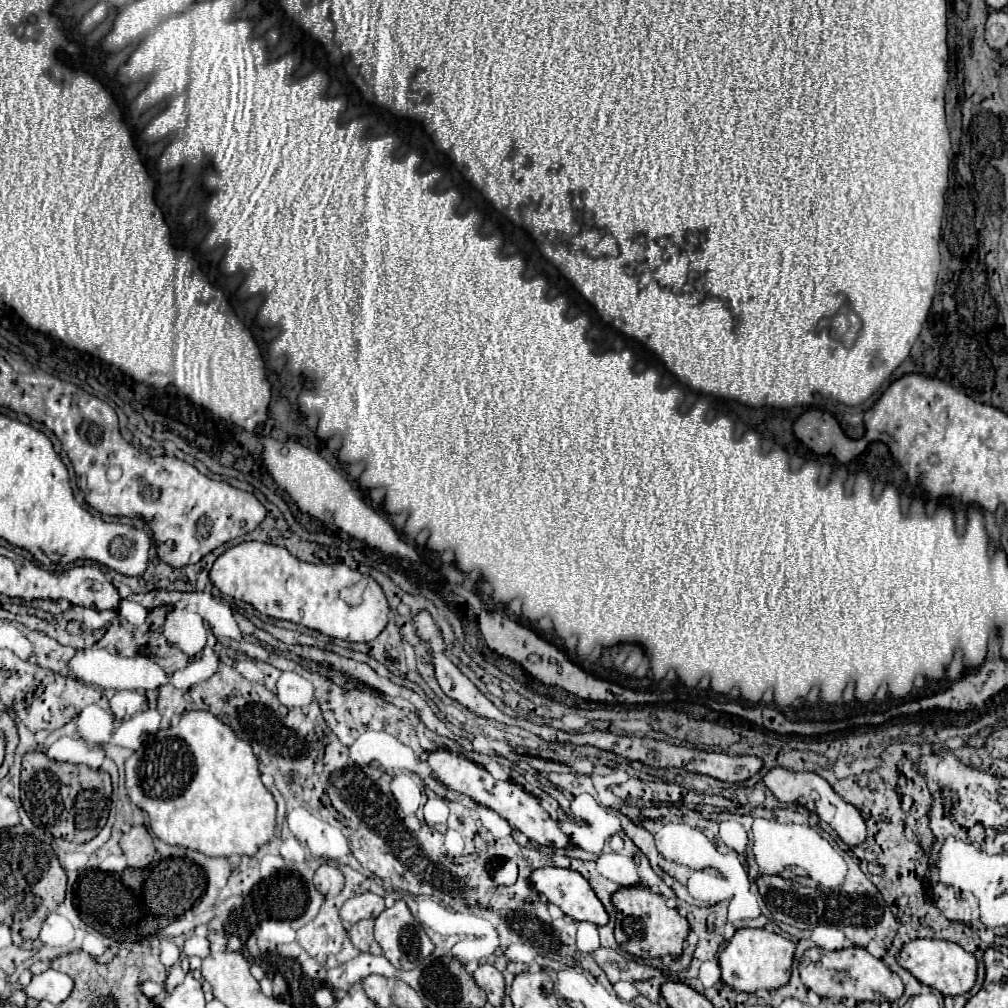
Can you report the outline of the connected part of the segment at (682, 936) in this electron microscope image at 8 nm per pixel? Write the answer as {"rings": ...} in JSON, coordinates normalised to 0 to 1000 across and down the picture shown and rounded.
{"rings":[[[629,879],[629,881],[617,881],[607,889],[607,895],[613,903],[611,909],[611,935],[613,938],[627,946],[637,948],[641,944],[645,950],[675,950],[679,942],[679,935],[685,925],[685,917],[681,911],[673,907],[671,901],[663,901],[659,891],[655,887],[649,887],[641,879]]]}

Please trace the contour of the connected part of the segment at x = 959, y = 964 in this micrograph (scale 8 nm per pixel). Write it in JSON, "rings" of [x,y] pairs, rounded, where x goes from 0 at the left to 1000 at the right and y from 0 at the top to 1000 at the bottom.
{"rings":[[[911,931],[911,933],[905,933],[905,935],[897,937],[897,940],[893,942],[889,952],[911,974],[931,982],[935,988],[958,986],[958,984],[964,982],[964,978],[968,974],[968,950],[962,944],[958,944],[956,940],[952,940],[950,937],[946,937],[946,935],[919,933],[919,931],[913,933]]]}

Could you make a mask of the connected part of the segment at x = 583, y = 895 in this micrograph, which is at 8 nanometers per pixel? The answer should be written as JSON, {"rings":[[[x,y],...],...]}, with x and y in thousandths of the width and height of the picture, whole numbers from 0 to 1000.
{"rings":[[[534,861],[528,865],[526,869],[528,879],[532,881],[532,885],[540,887],[544,891],[544,895],[552,897],[560,907],[567,909],[573,915],[587,915],[591,919],[601,919],[603,917],[603,905],[597,899],[597,895],[593,893],[593,889],[589,887],[589,883],[585,881],[583,873],[569,865],[569,863],[562,863],[562,861]]]}

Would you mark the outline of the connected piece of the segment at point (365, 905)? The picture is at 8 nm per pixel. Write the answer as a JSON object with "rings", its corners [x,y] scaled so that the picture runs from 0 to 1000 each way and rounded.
{"rings":[[[361,885],[351,891],[345,891],[337,903],[341,919],[349,919],[359,911],[373,911],[381,903],[381,891],[371,885]]]}

